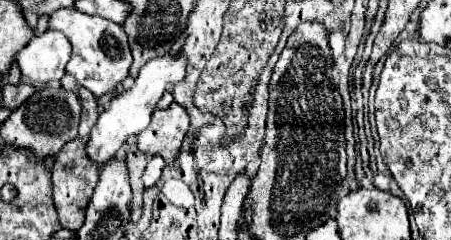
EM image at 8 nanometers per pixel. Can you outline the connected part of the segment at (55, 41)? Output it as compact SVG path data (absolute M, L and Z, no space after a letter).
M45 31L37 35L17 53L17 63L25 79L31 83L47 83L65 75L65 65L71 57L69 39L61 31Z

